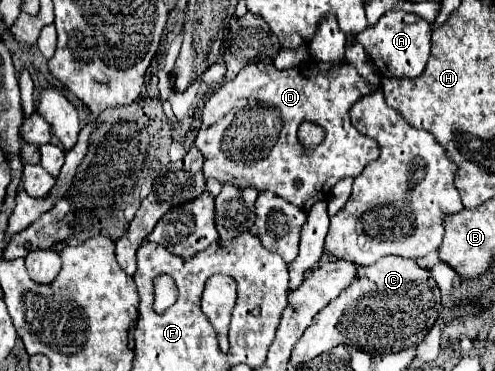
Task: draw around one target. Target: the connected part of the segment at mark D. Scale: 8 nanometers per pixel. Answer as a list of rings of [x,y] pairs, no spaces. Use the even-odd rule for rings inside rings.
[[[347,59],[333,63],[309,61],[285,71],[279,71],[273,63],[251,63],[243,67],[233,81],[223,83],[205,103],[205,121],[195,139],[197,149],[205,157],[205,177],[213,177],[219,183],[233,183],[235,187],[255,187],[257,191],[269,189],[303,211],[309,211],[315,201],[329,197],[331,177],[333,185],[343,177],[357,177],[371,161],[379,159],[379,143],[361,135],[349,119],[349,107],[375,89],[379,89],[379,85],[365,81]],[[303,121],[325,129],[325,139],[311,153],[303,151],[297,137]]]

